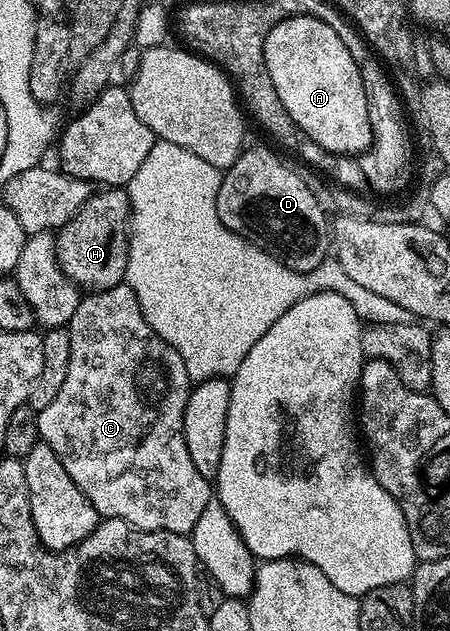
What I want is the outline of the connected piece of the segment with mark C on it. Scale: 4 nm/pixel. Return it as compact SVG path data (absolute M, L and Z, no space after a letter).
M121 284L109 290L98 290L81 297L78 308L69 320L66 329L70 336L70 365L66 368L66 380L62 383L58 396L54 396L51 404L46 404L46 408L38 411L40 441L50 444L50 448L58 452L58 460L62 460L62 468L70 472L70 480L74 480L74 484L82 488L86 500L90 500L90 504L94 504L94 508L104 518L120 518L128 526L135 526L138 530L165 530L185 536L191 535L194 524L198 524L198 516L202 516L206 504L214 496L214 490L194 468L186 446L183 414L186 412L190 379L182 356L178 356L178 352L174 352L174 348L170 348L170 344L166 344L166 340L162 340L162 336L158 336L158 332L150 328L150 324L146 324L142 316L142 308L138 308L138 296L134 296L134 292L127 284Z

